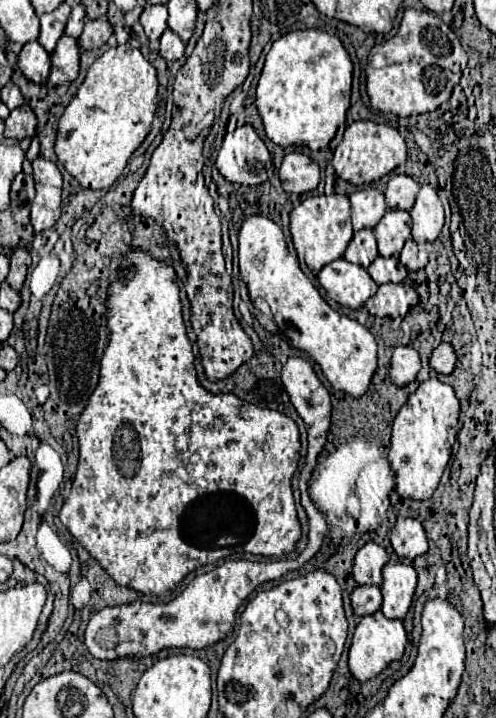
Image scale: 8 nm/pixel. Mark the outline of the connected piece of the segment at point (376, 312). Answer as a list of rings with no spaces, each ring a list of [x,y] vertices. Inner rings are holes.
[[[381,284],[377,294],[371,296],[365,304],[369,314],[379,318],[399,318],[407,314],[409,308],[419,304],[417,290],[405,284]]]

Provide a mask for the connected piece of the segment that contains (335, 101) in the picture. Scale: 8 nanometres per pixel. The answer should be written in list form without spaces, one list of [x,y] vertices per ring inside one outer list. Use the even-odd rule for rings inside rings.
[[[307,28],[293,30],[273,42],[257,82],[255,104],[265,134],[277,146],[323,150],[333,140],[349,110],[353,64],[337,36]]]

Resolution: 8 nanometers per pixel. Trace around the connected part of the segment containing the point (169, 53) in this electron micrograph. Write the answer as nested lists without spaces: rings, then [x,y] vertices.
[[[165,30],[163,36],[161,36],[161,44],[159,44],[159,56],[165,60],[165,62],[175,62],[175,60],[181,60],[183,58],[183,52],[185,52],[185,44],[181,42],[181,38],[173,32],[173,30]]]

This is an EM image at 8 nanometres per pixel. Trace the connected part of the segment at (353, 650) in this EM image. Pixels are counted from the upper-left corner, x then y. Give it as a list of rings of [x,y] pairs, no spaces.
[[[381,612],[363,616],[355,628],[353,642],[349,648],[349,670],[359,682],[367,682],[381,674],[393,660],[401,660],[407,646],[407,632],[401,620],[389,620]]]

